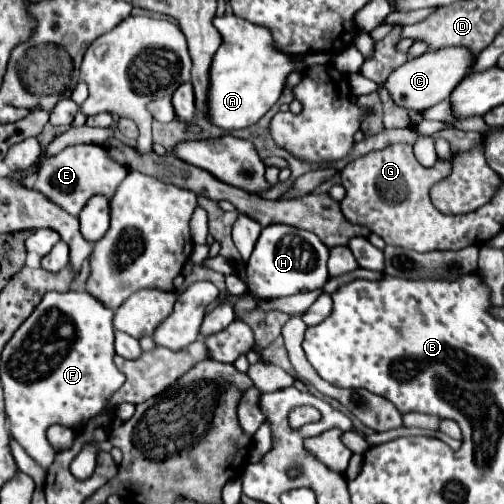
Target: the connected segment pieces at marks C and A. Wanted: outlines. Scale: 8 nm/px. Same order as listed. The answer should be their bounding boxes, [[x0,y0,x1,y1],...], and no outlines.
[[384,47,474,111],[206,15,294,131]]

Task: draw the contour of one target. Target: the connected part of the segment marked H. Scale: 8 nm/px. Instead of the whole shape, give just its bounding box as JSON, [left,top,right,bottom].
[246,225,330,299]

